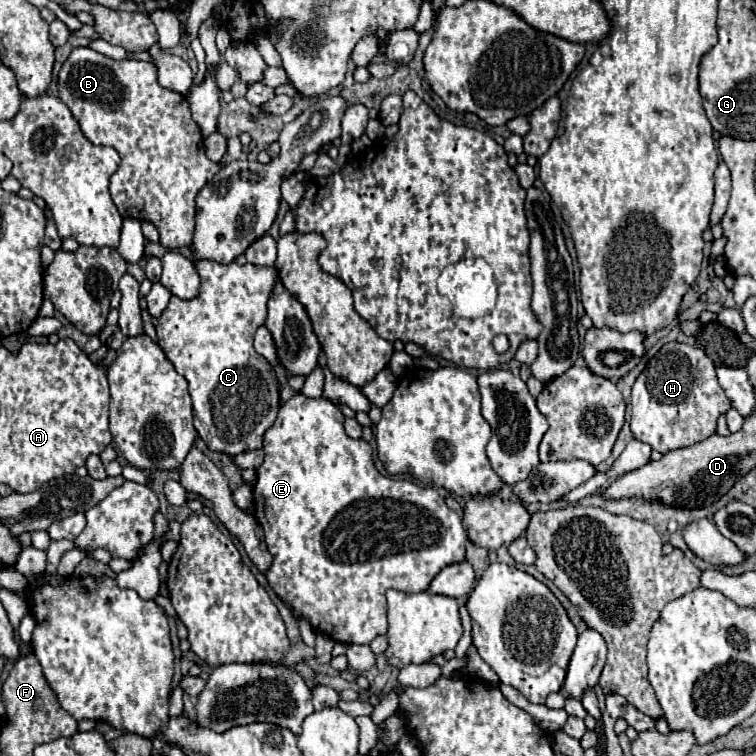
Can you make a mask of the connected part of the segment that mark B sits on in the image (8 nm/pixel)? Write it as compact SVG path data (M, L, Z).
M88 46L72 50L58 74L58 96L78 120L84 136L92 144L114 148L122 164L110 178L110 194L122 218L152 222L160 232L160 244L180 250L192 242L196 224L196 194L220 172L220 164L204 154L204 138L190 116L188 100L158 84L158 68L152 62L112 60Z

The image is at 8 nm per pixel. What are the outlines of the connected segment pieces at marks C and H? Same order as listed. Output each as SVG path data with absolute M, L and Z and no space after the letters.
M196 260L194 266L202 282L200 294L192 300L182 300L176 296L170 298L170 304L158 318L158 342L166 358L174 364L176 372L182 374L190 384L190 396L194 402L194 426L206 446L228 456L260 450L262 436L272 426L280 410L280 384L270 362L254 350L252 338L256 328L266 320L266 302L272 294L278 272L274 266L254 266L248 262L238 266L236 262L218 264L212 260Z
M668 342L650 358L632 386L630 430L634 438L666 454L712 436L718 418L730 408L732 402L720 388L714 362L704 350L682 342Z

